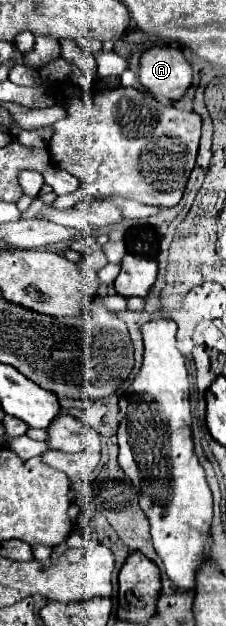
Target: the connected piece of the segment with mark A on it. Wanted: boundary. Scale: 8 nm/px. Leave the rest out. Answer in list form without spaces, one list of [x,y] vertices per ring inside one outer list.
[[[153,46],[153,48],[149,48],[149,50],[145,50],[141,54],[141,60],[139,60],[139,82],[155,98],[163,96],[163,98],[169,98],[169,100],[179,100],[183,96],[183,92],[189,88],[191,80],[193,80],[191,66],[183,58],[181,50],[177,50],[173,46]]]

